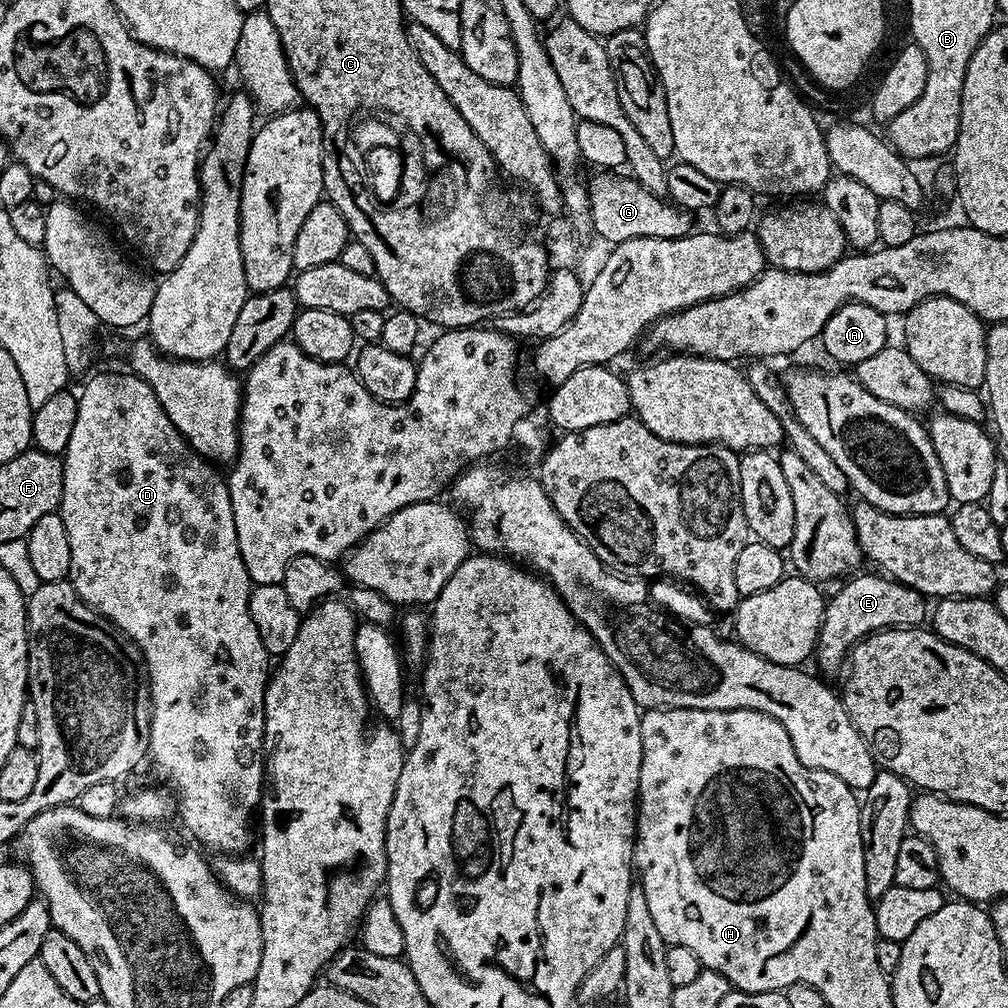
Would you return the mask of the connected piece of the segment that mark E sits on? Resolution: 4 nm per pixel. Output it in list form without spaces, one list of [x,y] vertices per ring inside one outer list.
[[[883,574],[860,575],[853,575],[847,582],[841,583],[841,588],[824,605],[824,620],[820,624],[820,639],[816,641],[814,653],[815,659],[820,659],[821,673],[836,672],[839,668],[841,671],[852,645],[864,637],[886,628],[914,628],[923,625],[929,615],[929,605],[924,605],[927,604],[926,598],[918,590],[899,584]]]

